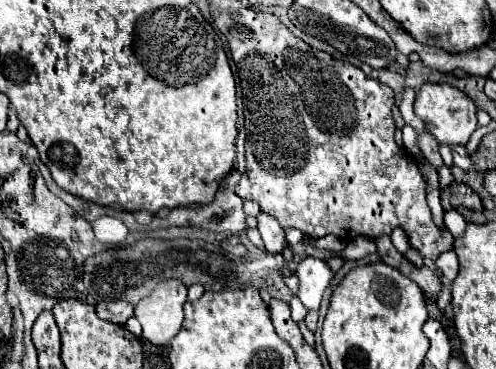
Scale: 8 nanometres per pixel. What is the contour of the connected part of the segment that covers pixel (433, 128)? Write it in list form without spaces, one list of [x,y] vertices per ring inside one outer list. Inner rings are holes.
[[[426,83],[418,91],[418,99],[414,103],[416,115],[424,121],[426,129],[436,137],[438,143],[446,145],[466,145],[476,125],[476,105],[474,101],[462,93],[460,89],[448,83]]]

